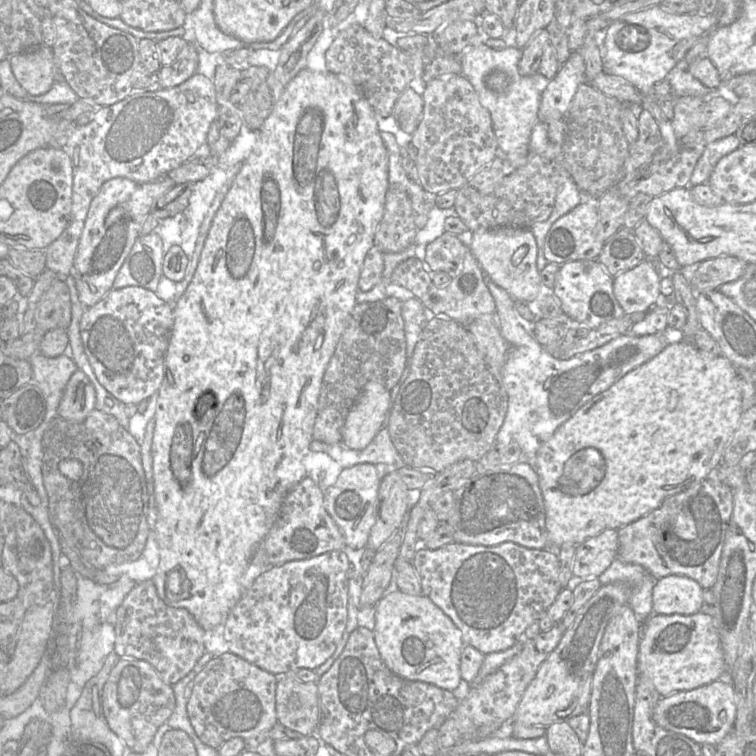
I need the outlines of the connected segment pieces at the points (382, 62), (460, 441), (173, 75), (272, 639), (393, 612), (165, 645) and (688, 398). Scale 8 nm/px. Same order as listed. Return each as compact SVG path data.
M353 24L341 31L325 54L327 72L351 81L373 108L377 118L392 114L401 93L414 79L411 61L384 39L375 39L362 26Z
M430 316L409 357L407 371L390 390L392 404L386 427L406 467L442 471L463 460L480 461L496 442L508 410L501 371L492 369L465 326L443 316Z
M188 43L171 65L161 67L156 73L161 88L174 87L183 83L196 73L197 65L196 46Z
M332 550L311 558L291 560L259 574L230 610L223 636L229 652L272 674L299 668L316 669L336 650L347 623L350 560L343 550Z
M399 589L387 591L376 604L375 619L375 642L382 660L393 673L450 691L460 684L462 633L428 596L408 594Z
M143 581L134 585L116 610L114 652L119 658L147 661L165 683L172 685L186 676L204 653L203 635L203 628L188 610L167 605L158 597L152 581Z
M685 340L667 345L652 359L628 372L609 389L579 407L571 418L541 446L536 455L534 468L539 477L546 508L546 529L550 550L557 553L558 547L564 544L580 544L602 531L618 530L654 511L666 498L688 489L711 474L714 475L743 412L740 378L734 364L721 354L714 355L700 351L692 342Z

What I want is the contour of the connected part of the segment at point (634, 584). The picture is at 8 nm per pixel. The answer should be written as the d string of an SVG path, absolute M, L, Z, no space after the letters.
M619 558L597 577L601 585L622 583L630 587L628 606L640 621L645 621L653 613L652 592L658 579L654 578L643 566L626 563Z

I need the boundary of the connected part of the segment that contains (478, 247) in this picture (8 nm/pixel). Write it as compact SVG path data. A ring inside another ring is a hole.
M499 227L470 232L465 242L485 275L505 289L517 302L532 302L542 292L536 261L538 247L529 228Z

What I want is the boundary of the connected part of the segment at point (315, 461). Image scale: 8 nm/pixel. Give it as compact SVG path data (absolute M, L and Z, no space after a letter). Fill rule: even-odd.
M309 452L302 460L307 476L324 492L335 484L344 469L328 453Z

